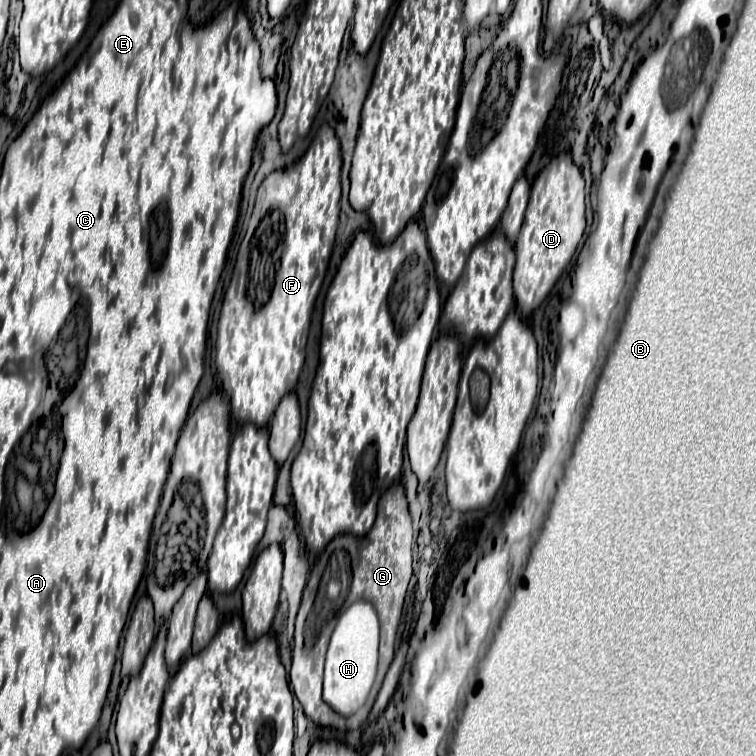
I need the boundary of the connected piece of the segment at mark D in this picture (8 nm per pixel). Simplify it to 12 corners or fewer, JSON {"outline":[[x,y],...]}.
{"outline":[[565,152],[533,182],[515,242],[515,302],[547,298],[585,232],[585,180]]}

